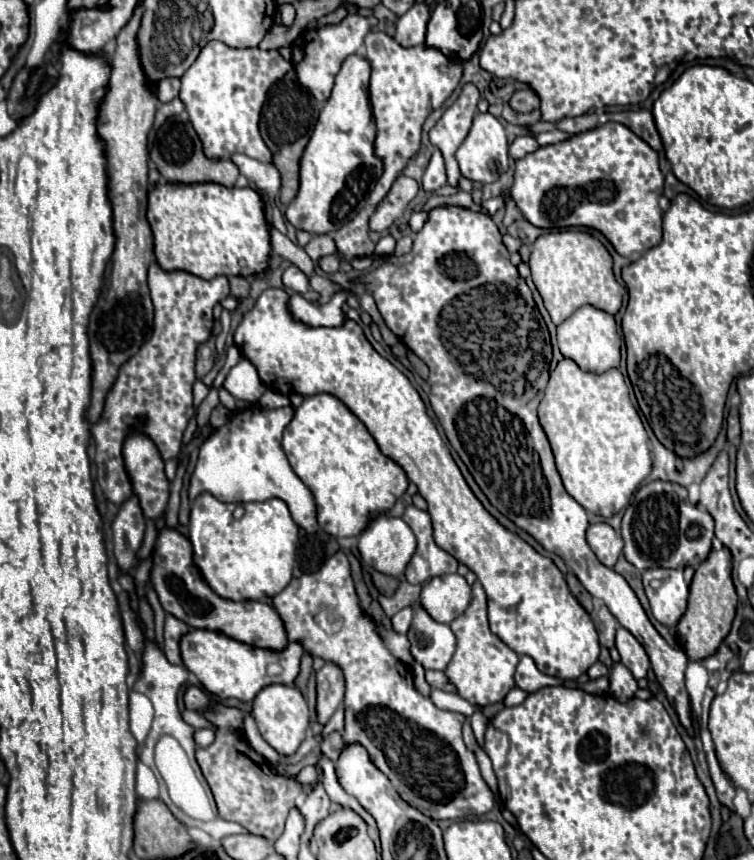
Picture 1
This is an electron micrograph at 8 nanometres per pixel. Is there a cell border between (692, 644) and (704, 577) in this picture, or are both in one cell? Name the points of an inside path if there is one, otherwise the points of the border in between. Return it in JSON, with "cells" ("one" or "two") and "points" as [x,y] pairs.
{"cells":"one","points":[[696,611]]}

